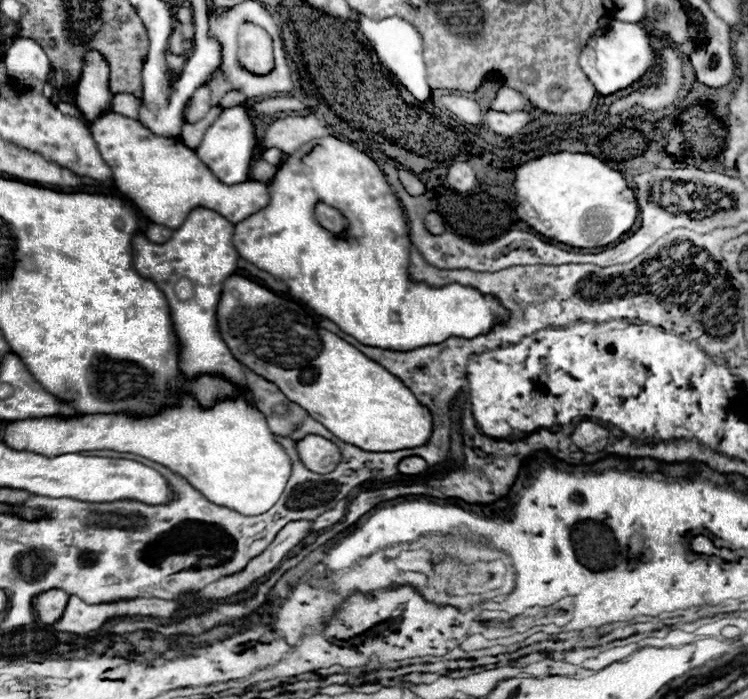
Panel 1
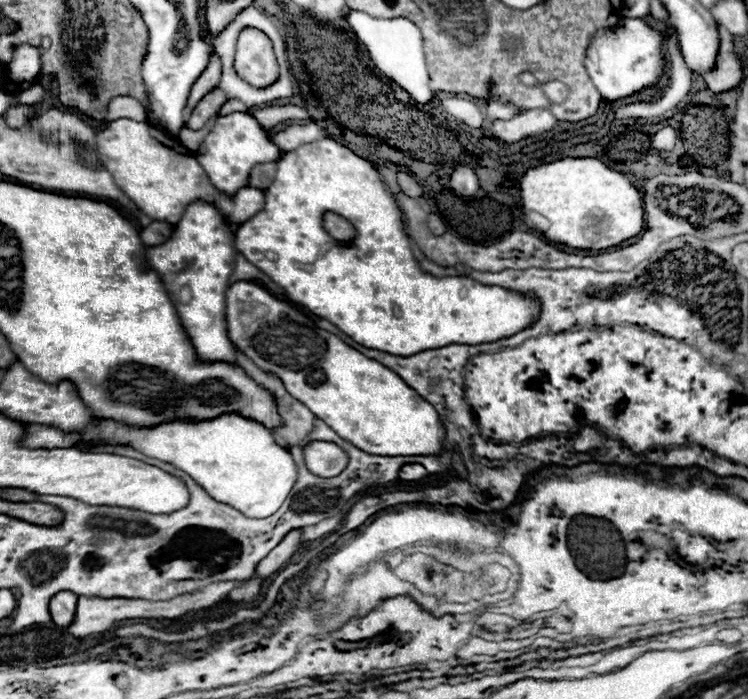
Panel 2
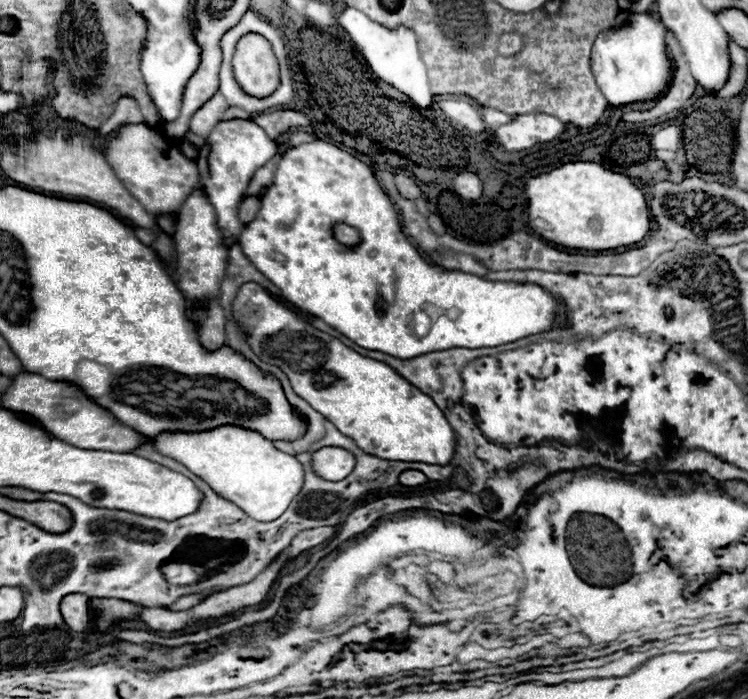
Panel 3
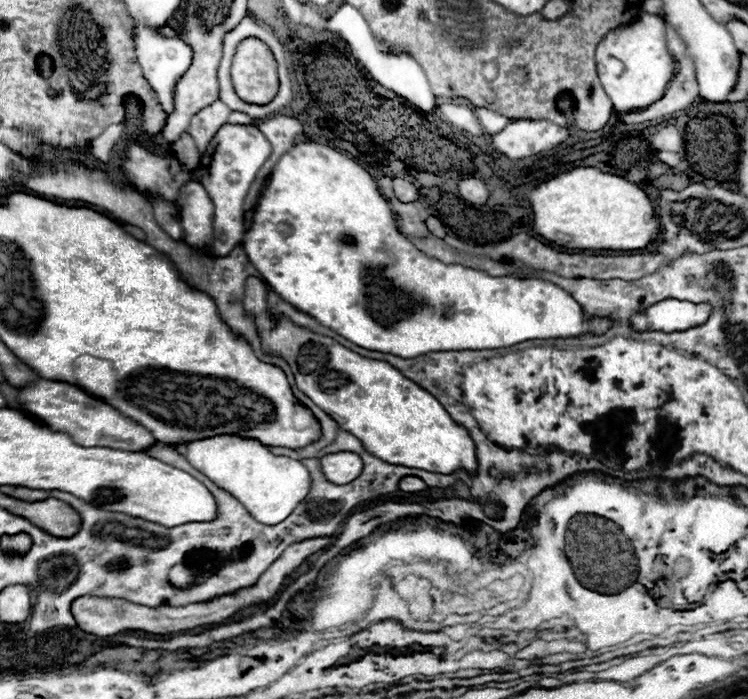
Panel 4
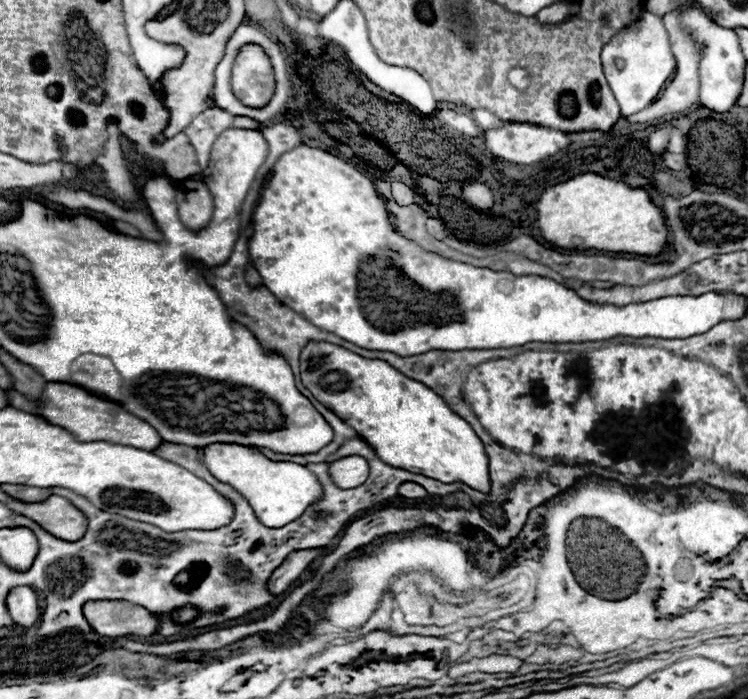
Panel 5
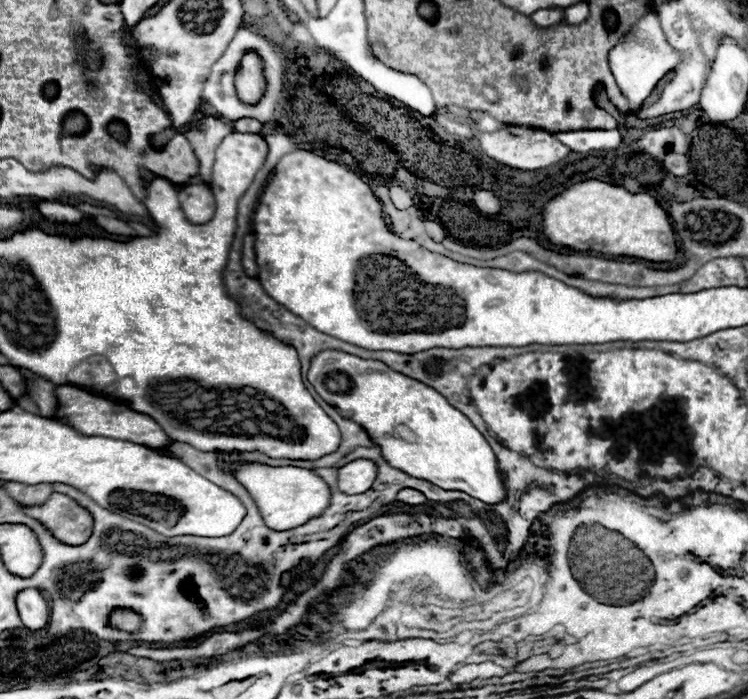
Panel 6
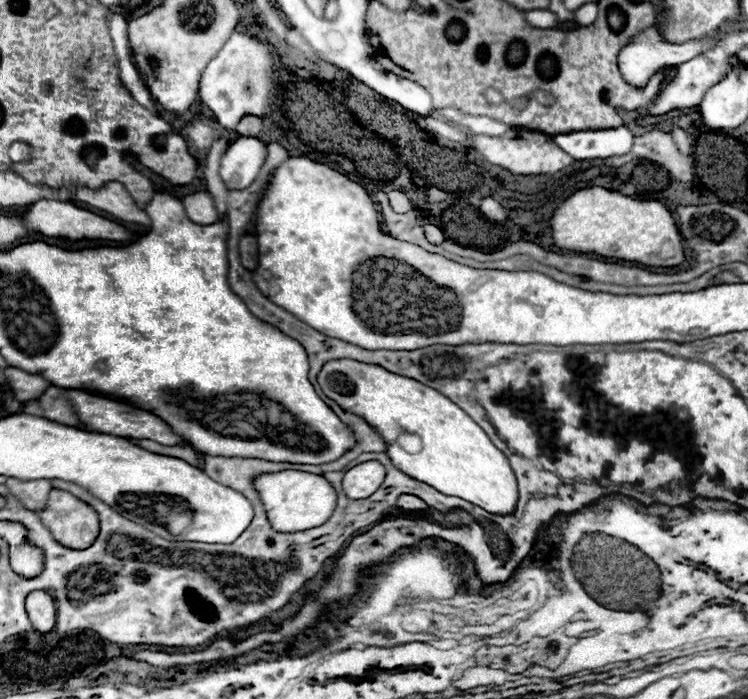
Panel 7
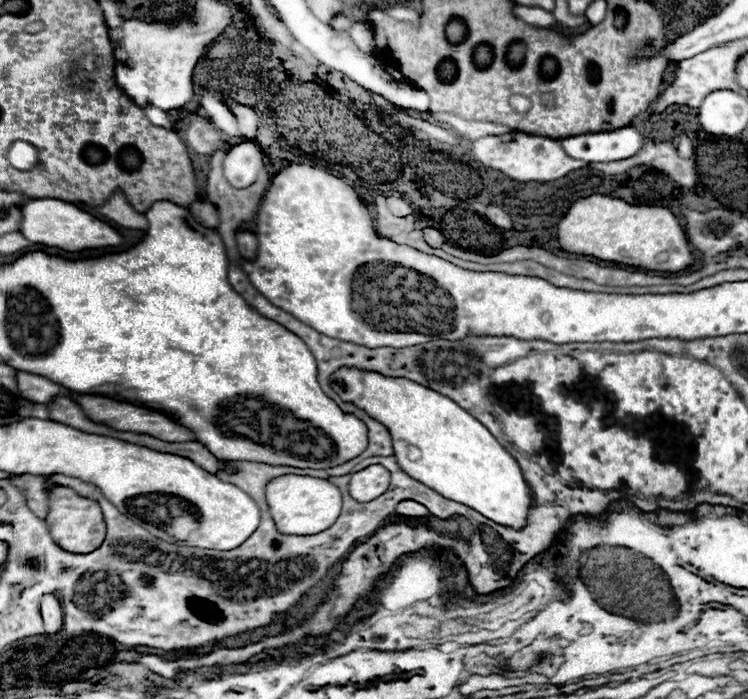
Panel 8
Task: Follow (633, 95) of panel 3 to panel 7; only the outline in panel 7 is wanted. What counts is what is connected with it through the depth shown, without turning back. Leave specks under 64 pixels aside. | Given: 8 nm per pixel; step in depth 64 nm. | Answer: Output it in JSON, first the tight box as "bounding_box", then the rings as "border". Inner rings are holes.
{"bounding_box":[618,26,708,86],"border":[[[650,26],[650,28],[646,28],[644,32],[636,34],[636,36],[632,38],[632,42],[626,44],[626,46],[620,50],[620,54],[618,54],[618,70],[620,70],[622,78],[624,78],[628,84],[632,84],[632,86],[646,86],[648,80],[654,76],[654,72],[658,72],[658,70],[662,70],[662,68],[668,68],[668,66],[682,64],[682,62],[694,58],[696,54],[700,54],[700,52],[706,50],[706,48],[708,48],[708,44],[702,44],[702,42],[698,42],[698,40],[688,42],[688,44],[682,44],[682,46],[678,46],[678,44],[668,44],[668,42],[662,38],[662,34],[660,34],[656,28]]]}

